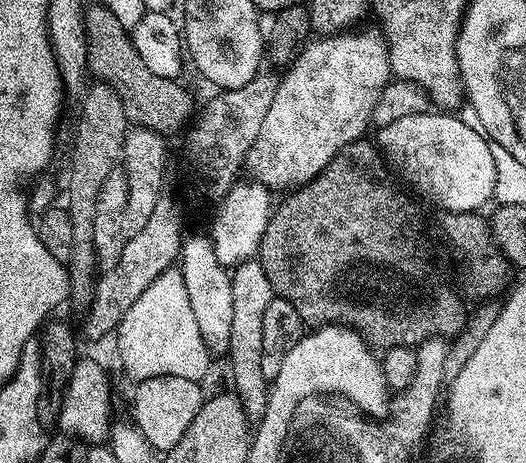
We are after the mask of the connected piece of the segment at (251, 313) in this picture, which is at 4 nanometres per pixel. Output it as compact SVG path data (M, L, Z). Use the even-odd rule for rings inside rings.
M260 260L244 261L232 270L231 276L231 299L235 311L231 315L231 343L227 360L233 372L232 388L250 422L256 423L261 420L269 398L269 385L263 375L263 311L267 311L267 303L271 303L275 294L271 279L267 279L267 271L263 271Z

